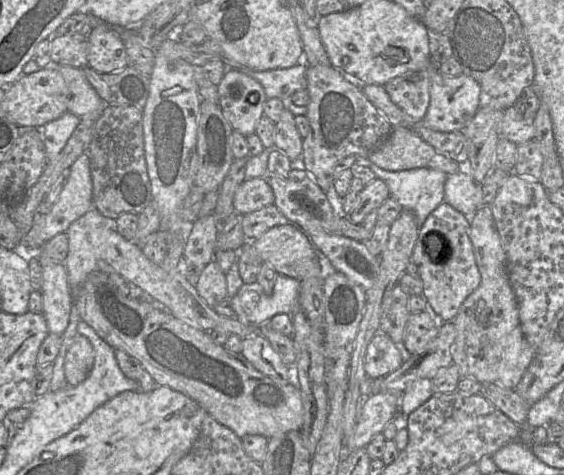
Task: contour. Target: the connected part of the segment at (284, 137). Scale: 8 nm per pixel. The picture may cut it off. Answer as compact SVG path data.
M289 109L283 110L279 121L275 123L274 146L283 151L294 165L300 165L303 138L298 132L294 117Z

